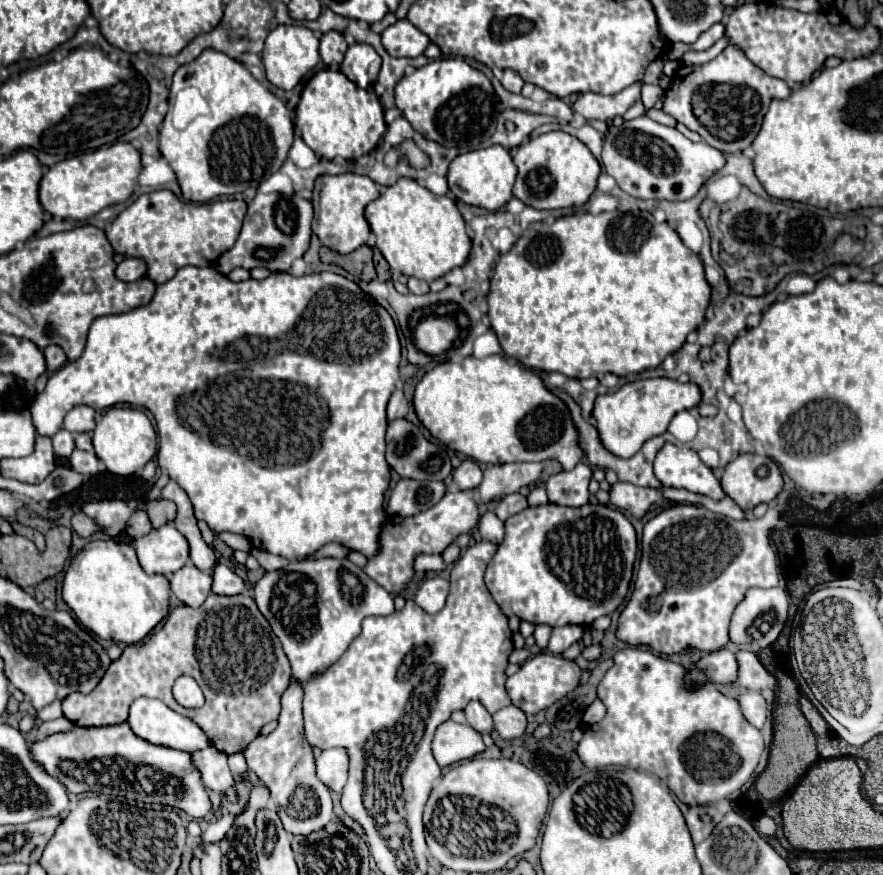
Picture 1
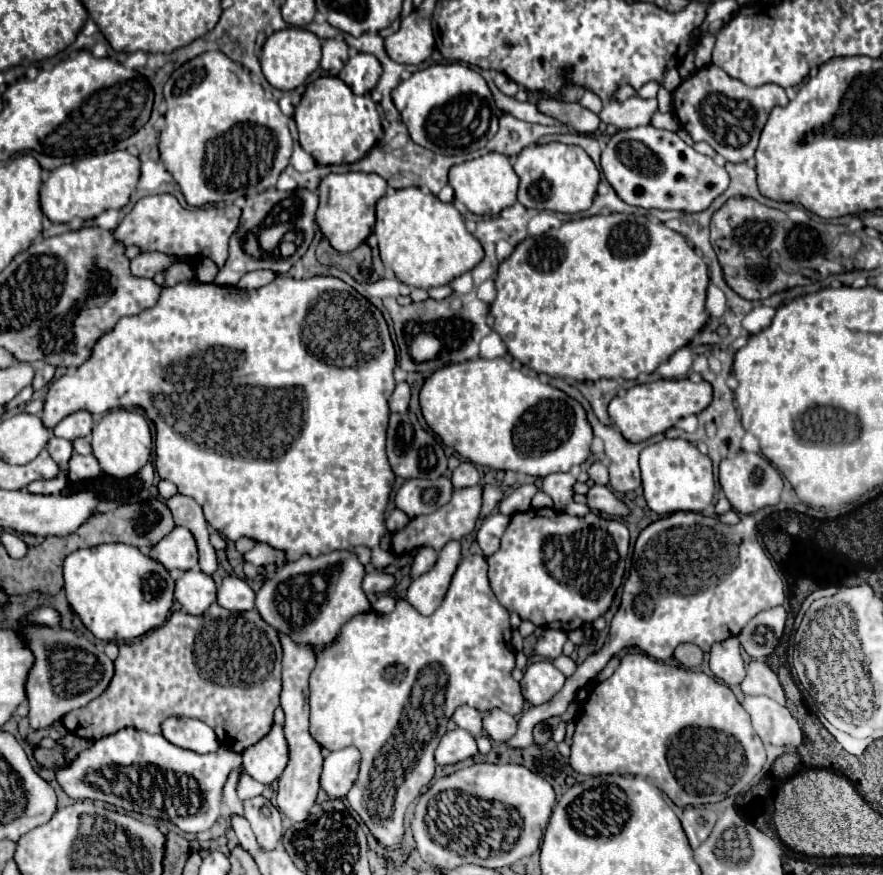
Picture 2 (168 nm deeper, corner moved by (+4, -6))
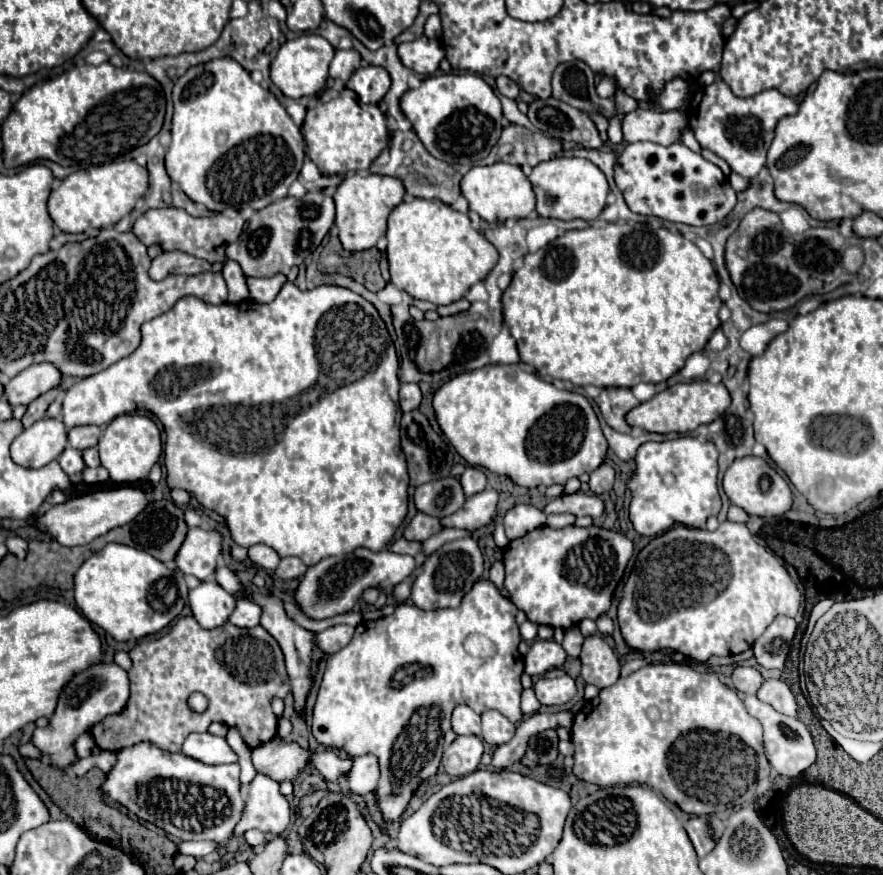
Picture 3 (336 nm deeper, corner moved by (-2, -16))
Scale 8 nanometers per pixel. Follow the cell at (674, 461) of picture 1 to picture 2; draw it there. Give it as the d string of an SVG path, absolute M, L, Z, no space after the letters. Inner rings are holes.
M661 440L641 452L641 478L647 504L653 512L671 514L677 510L701 512L715 496L715 478L709 456L701 454L687 440Z

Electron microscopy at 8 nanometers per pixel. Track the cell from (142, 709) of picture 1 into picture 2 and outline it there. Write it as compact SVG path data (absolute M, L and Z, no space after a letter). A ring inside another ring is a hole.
M167 718L161 724L161 732L171 744L193 750L197 754L219 750L219 740L215 738L215 732L205 722L199 722L195 718Z

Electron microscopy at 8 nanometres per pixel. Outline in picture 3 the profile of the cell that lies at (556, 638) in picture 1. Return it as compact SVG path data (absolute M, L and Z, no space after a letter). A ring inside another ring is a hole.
M535 640L525 656L525 672L529 676L533 674L545 674L551 668L561 668L567 654L561 644L555 640Z

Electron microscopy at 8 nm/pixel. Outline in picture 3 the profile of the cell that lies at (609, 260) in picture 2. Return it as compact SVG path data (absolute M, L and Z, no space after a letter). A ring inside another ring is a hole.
M613 222L607 224L605 228L583 228L583 230L569 230L563 236L555 238L551 244L545 248L527 254L523 260L523 266L513 274L513 280L509 288L503 292L503 316L505 324L511 330L511 336L517 342L519 356L525 364L533 366L541 376L551 376L559 380L569 380L575 386L599 386L599 388L609 388L609 386L619 386L619 388L633 388L639 382L665 382L671 378L675 372L679 372L685 366L685 360L689 354L699 352L705 348L709 342L711 334L721 326L719 320L719 308L721 308L721 298L719 298L719 278L717 272L703 256L703 252L689 242L683 234L671 232L667 228L651 228L639 222Z

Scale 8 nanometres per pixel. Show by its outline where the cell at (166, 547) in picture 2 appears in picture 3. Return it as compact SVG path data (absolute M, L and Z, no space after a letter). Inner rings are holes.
M189 528L187 538L177 554L177 568L183 574L193 574L199 580L209 578L217 568L217 558L223 550L223 536L217 530Z

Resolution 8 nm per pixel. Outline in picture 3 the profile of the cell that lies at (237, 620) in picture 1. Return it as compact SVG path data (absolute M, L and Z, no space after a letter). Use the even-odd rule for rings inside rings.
M185 616L175 620L175 624L163 632L159 638L141 640L131 652L133 668L129 670L131 682L131 698L125 710L117 716L105 718L97 728L91 730L95 742L101 750L119 752L123 748L135 746L139 742L153 742L157 748L167 752L181 752L181 744L191 732L205 732L207 726L217 720L227 726L239 728L243 740L249 748L257 748L269 740L273 740L277 732L277 716L271 710L271 698L285 698L289 692L289 676L283 662L283 652L277 640L265 632L265 628L237 628L233 624L223 624L213 630L205 630L197 624L193 616ZM193 692L201 692L209 700L209 708L203 714L189 710L187 698Z

